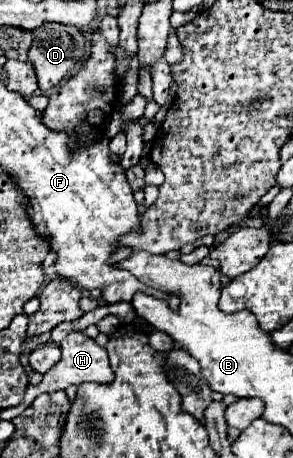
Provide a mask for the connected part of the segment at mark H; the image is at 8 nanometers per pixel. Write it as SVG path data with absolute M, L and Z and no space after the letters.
M74 330L70 332L62 342L60 342L60 350L62 350L62 358L44 374L44 380L40 382L40 386L36 386L36 394L42 392L56 392L56 390L66 390L70 384L82 384L82 382L112 382L114 380L114 372L110 368L108 362L108 354L102 346L98 346L92 338L84 336L82 332Z

